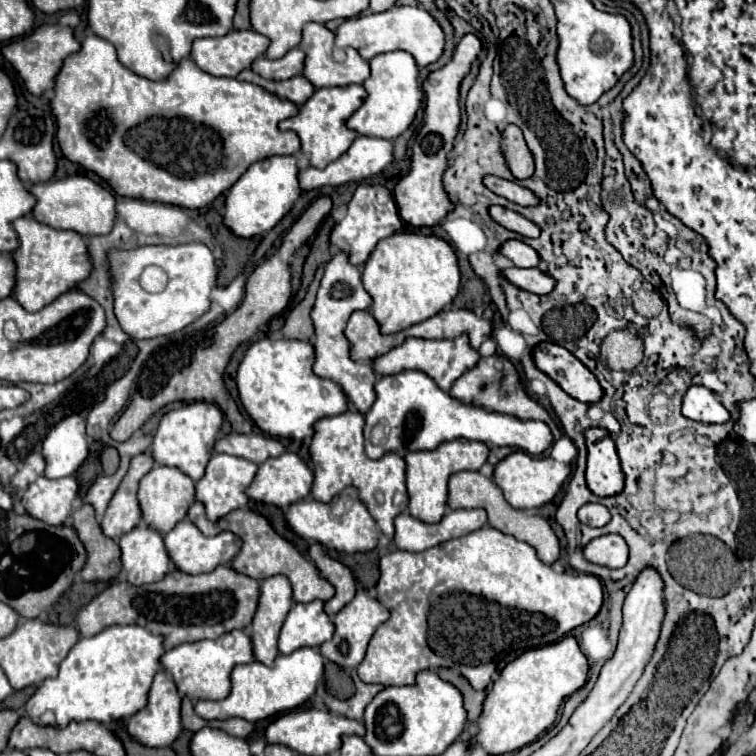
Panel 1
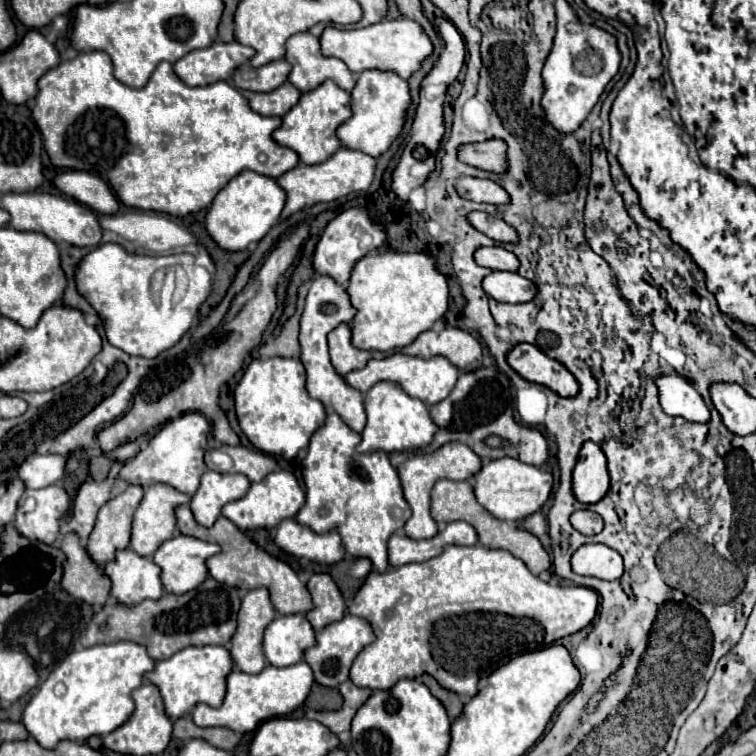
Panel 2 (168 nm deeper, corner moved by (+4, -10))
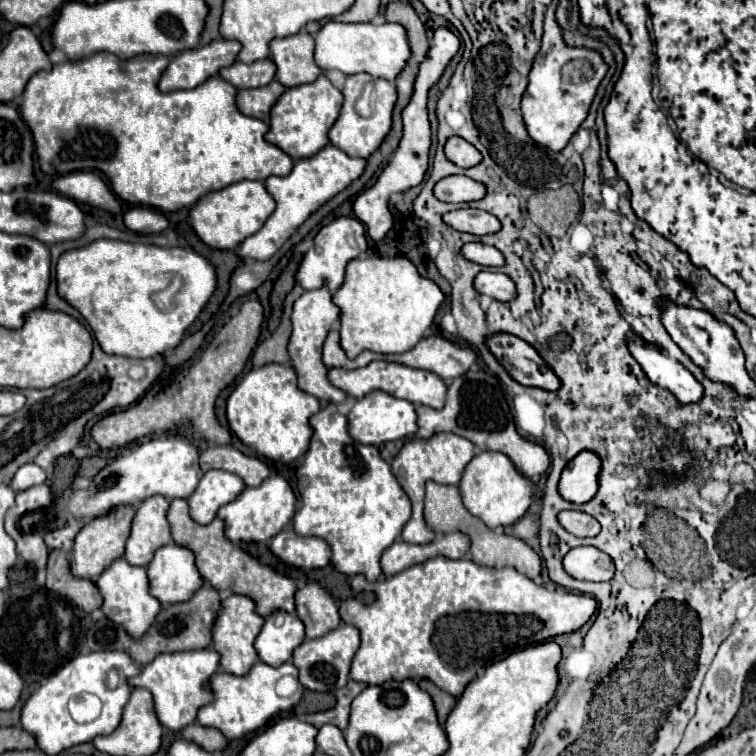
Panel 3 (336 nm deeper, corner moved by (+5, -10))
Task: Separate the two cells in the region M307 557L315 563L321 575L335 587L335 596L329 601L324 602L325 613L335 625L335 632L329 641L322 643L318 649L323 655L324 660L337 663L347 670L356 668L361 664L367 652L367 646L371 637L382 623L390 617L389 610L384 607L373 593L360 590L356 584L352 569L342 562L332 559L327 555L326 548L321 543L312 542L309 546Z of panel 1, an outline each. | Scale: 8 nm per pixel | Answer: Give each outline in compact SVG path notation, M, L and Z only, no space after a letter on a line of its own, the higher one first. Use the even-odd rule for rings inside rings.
M312 542L307 557L315 563L321 575L335 587L335 596L324 602L325 613L328 613L329 618L332 618L356 596L356 592L359 590L356 578L349 566L329 557L326 548L321 543Z
M358 590L356 596L341 609L337 615L332 617L335 625L335 632L329 641L322 643L318 649L323 655L324 660L337 663L347 670L356 668L361 664L367 652L367 646L371 637L377 631L382 623L389 619L390 613L383 604L381 604L373 593L365 592L365 590Z

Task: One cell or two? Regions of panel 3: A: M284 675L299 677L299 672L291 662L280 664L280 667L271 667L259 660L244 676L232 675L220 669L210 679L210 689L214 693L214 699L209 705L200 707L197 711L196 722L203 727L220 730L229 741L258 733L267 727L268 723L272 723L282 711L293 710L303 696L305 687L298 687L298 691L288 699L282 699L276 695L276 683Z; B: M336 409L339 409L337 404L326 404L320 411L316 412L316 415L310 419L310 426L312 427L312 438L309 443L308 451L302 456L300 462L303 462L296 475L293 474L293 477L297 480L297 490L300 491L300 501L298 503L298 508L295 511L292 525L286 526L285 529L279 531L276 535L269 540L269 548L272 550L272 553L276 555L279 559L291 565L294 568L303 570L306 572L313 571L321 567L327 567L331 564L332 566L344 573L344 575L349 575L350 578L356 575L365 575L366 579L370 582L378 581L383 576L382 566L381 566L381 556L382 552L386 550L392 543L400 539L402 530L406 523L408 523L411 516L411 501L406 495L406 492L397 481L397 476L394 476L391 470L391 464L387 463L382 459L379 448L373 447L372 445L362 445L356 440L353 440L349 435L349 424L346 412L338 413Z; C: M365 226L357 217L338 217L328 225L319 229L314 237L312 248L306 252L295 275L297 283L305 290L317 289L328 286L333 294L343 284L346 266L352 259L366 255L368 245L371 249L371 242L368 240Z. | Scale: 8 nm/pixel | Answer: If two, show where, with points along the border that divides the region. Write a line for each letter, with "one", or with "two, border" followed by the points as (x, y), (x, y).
A: one
B: two, border (292, 525), (303, 536), (319, 536), (330, 548), (331, 563)
C: one

